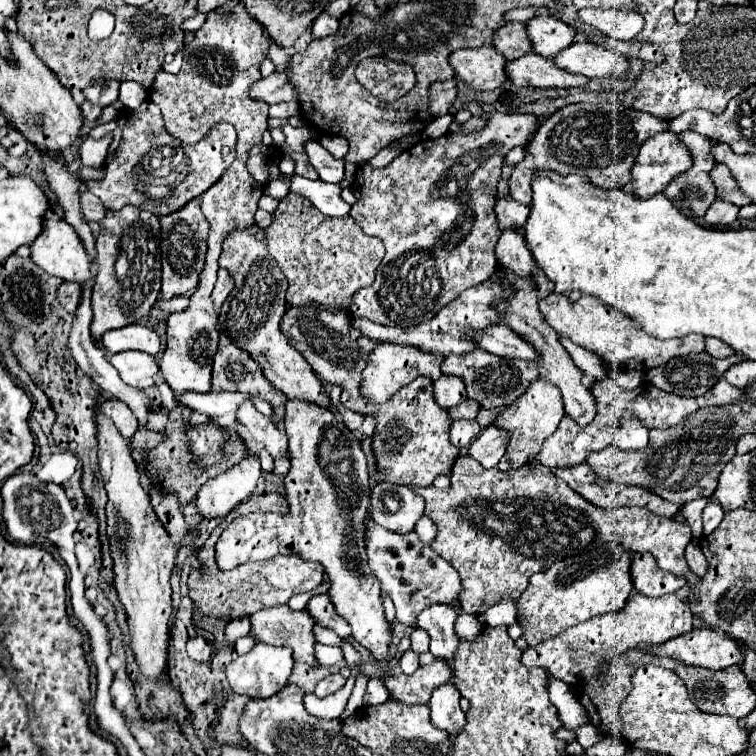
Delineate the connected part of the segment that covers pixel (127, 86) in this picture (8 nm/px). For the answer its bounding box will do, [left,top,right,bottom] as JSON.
[119,82,147,108]

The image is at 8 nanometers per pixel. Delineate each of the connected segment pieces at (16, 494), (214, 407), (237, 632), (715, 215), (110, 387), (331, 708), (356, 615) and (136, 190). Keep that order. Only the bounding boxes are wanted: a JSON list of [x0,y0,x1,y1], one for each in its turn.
[[1,474,89,606],[175,392,273,428],[225,616,249,642],[703,200,737,226],[69,282,149,424],[303,676,355,720],[215,400,391,660],[87,100,237,216]]

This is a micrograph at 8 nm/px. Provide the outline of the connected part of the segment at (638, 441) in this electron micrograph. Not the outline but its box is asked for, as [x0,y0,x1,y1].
[615,416,649,450]

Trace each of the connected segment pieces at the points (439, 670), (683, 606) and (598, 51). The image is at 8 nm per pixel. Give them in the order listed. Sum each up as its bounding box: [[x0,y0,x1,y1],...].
[[385,660,451,704],[523,594,693,688],[553,42,627,78]]

